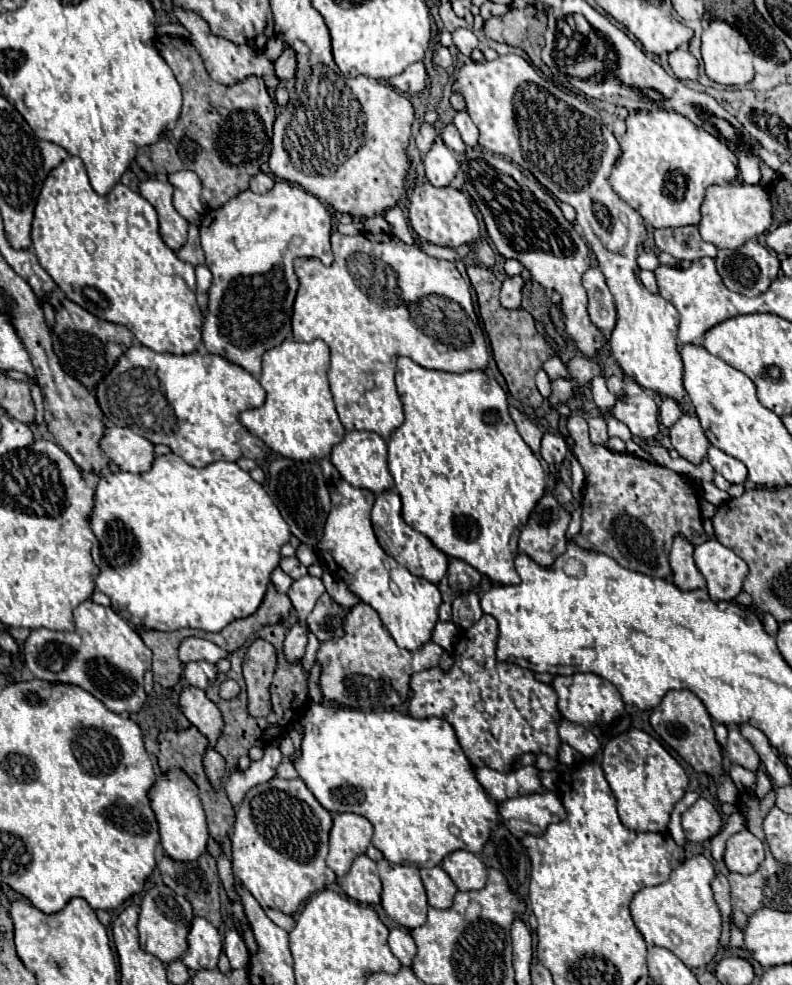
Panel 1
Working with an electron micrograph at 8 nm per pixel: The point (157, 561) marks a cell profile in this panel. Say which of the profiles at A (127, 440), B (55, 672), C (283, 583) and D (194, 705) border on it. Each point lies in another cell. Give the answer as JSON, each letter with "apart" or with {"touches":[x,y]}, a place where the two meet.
{"A":{"touches":[141,472]},"B":{"touches":[123,617]},"C":{"touches":[272,573]},"D":"apart"}

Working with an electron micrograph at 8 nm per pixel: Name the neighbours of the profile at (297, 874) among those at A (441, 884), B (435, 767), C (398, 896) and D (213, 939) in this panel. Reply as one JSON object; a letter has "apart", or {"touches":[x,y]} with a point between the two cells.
{"A":"apart","B":{"touches":[314,795]},"C":"apart","D":"apart"}

